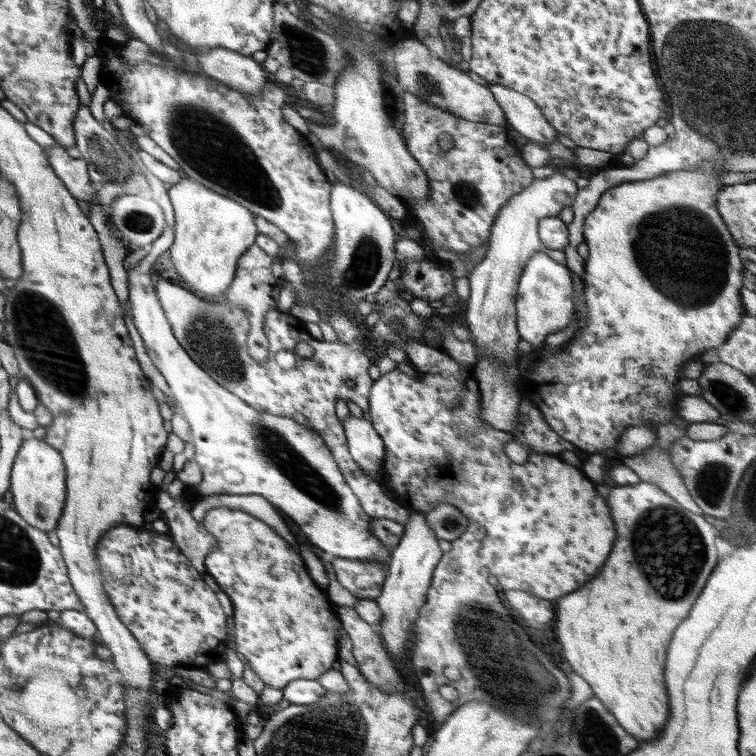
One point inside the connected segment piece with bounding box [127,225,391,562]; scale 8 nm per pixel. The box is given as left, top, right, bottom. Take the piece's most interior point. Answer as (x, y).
(240, 451)

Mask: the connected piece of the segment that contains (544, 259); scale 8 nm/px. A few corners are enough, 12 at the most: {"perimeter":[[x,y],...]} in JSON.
{"perimeter":[[543,251],[524,266],[515,302],[534,350],[575,315],[568,268]]}

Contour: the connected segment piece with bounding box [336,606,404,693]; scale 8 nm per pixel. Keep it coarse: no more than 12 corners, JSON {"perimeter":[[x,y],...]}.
{"perimeter":[[352,607],[336,613],[362,676],[384,692],[404,683],[378,630]]}

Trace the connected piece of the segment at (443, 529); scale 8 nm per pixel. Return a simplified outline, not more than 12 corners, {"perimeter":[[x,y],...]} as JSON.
{"perimeter":[[438,503],[425,515],[439,540],[456,540],[470,523],[457,506]]}

